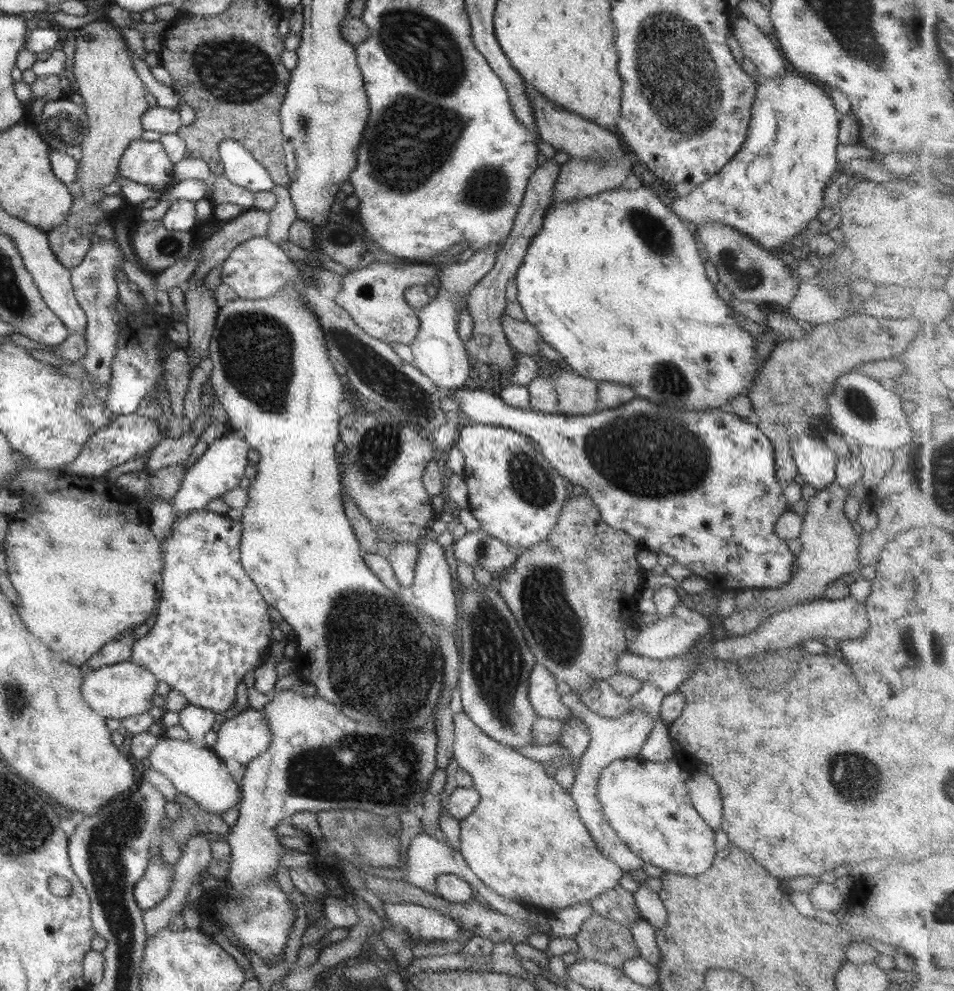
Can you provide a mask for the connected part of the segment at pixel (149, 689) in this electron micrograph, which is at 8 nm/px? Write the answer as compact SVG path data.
M132 661L117 662L88 672L81 686L83 699L104 718L124 720L129 716L144 714L152 708L152 698L157 694L159 680L144 667Z

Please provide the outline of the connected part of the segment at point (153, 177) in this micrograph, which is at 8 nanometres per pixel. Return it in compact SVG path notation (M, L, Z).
M134 140L119 162L119 173L138 185L168 191L175 184L175 164L159 142Z

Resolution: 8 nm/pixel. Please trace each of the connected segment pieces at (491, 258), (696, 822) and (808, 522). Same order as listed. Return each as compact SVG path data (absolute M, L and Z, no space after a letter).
M487 246L476 251L475 255L463 263L456 262L447 267L440 267L436 296L418 310L419 333L409 346L414 357L414 366L418 367L422 374L425 374L441 390L462 389L472 383L472 361L464 343L458 337L459 302L461 302L461 296L467 299L471 288L478 285L492 270L497 254L498 250L495 246Z
M639 756L616 760L600 773L597 784L598 798L612 828L624 841L624 844L637 854L645 863L653 864L664 872L674 872L695 877L704 874L713 863L718 849L715 847L715 831L713 831L698 811L692 806L687 789L687 773L677 764L675 759L652 763Z
M833 483L819 490L810 504L807 503L807 512L803 517L803 528L799 539L802 541L802 551L797 557L798 572L790 582L780 586L777 590L769 589L744 589L737 591L738 610L751 609L754 607L771 607L784 603L798 604L801 600L814 600L823 598L825 588L836 579L841 579L844 574L858 575L860 570L860 541L854 533L853 526L848 523L844 515L844 506L848 496L846 490L837 483Z

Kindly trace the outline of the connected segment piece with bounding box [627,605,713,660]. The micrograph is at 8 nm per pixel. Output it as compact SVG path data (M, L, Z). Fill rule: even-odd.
M676 605L666 618L661 618L655 624L639 630L638 636L632 642L627 642L627 652L652 660L671 659L692 648L698 637L708 634L712 626L707 614L697 614L685 606Z

